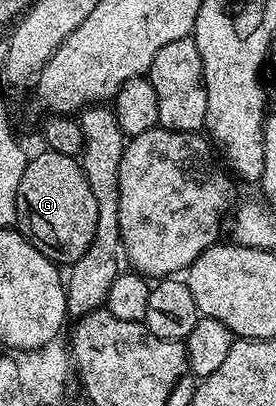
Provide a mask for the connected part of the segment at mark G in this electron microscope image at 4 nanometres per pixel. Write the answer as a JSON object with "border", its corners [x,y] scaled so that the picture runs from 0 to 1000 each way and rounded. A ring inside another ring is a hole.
{"border":[[[178,367],[152,372],[149,382],[120,379],[105,389],[80,426],[80,446],[65,456],[58,488],[65,559],[192,648],[257,653],[283,643],[283,633],[297,633],[297,623],[312,623],[312,613],[326,613],[326,594],[341,594],[341,564],[355,554],[355,495],[341,495],[326,446],[312,446],[301,409],[272,389]]]}

